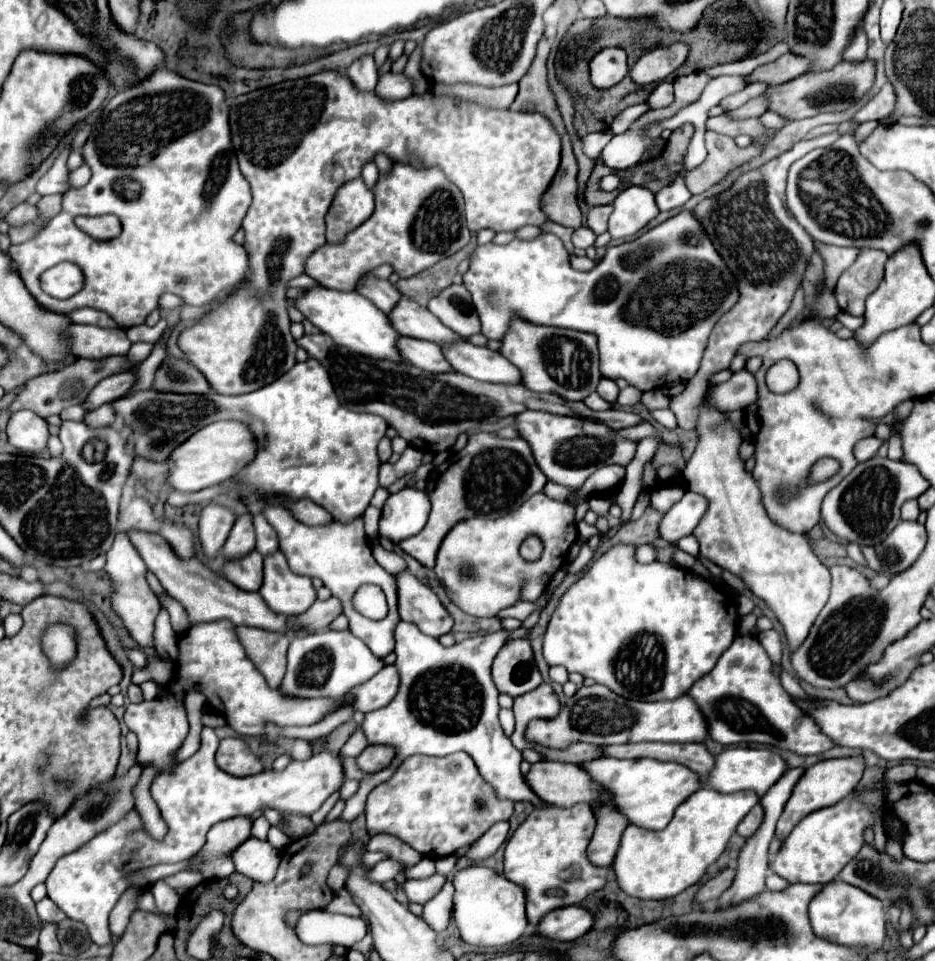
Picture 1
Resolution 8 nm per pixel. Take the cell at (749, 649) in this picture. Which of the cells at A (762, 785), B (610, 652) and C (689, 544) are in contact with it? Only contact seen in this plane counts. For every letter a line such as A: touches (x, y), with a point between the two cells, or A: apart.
A: touches (764, 745)
B: touches (713, 665)
C: apart

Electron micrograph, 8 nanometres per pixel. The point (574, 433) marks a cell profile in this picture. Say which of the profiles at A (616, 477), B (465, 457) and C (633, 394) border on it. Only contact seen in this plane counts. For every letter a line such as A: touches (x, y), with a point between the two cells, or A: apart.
A: touches (597, 469)
B: touches (534, 457)
C: apart

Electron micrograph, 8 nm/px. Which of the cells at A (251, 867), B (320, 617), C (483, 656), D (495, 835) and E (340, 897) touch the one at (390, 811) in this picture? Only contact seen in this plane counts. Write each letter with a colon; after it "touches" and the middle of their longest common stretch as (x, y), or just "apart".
A: apart
B: apart
C: touches (442, 756)
D: touches (487, 831)
E: apart

